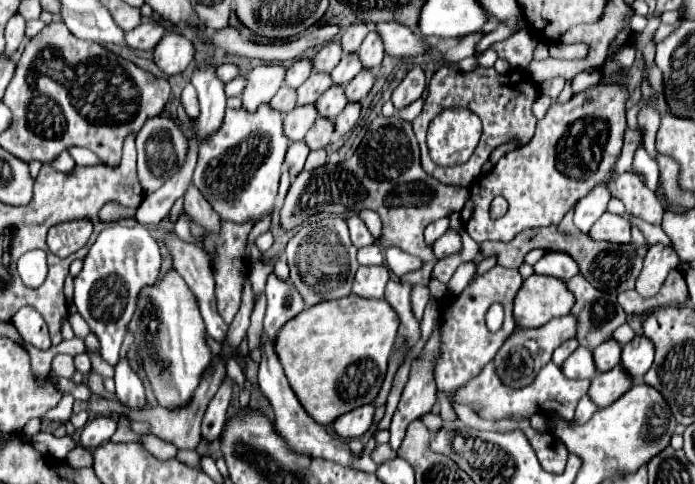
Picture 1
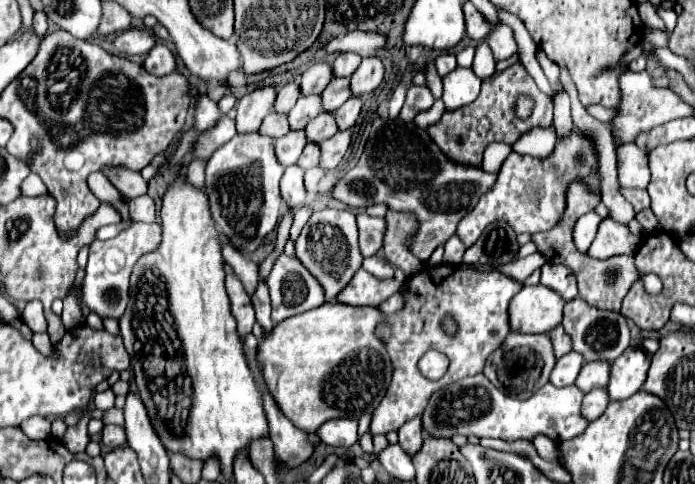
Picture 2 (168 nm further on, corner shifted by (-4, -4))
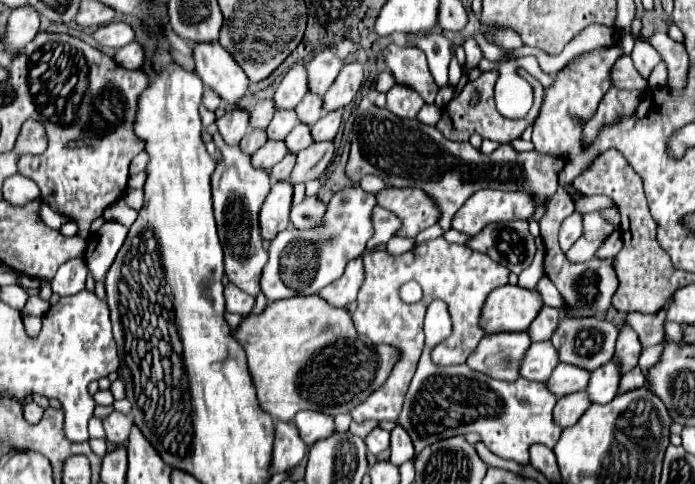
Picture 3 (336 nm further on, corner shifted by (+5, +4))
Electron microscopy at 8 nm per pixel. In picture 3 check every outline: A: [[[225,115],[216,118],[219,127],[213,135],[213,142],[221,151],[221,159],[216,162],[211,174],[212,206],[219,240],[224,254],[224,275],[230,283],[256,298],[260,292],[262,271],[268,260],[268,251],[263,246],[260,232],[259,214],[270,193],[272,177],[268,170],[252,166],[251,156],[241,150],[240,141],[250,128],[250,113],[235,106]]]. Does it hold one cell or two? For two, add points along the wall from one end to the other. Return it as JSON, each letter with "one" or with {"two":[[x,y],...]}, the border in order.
{"A":{"two":[[218,131],[229,144],[239,144]]}}

